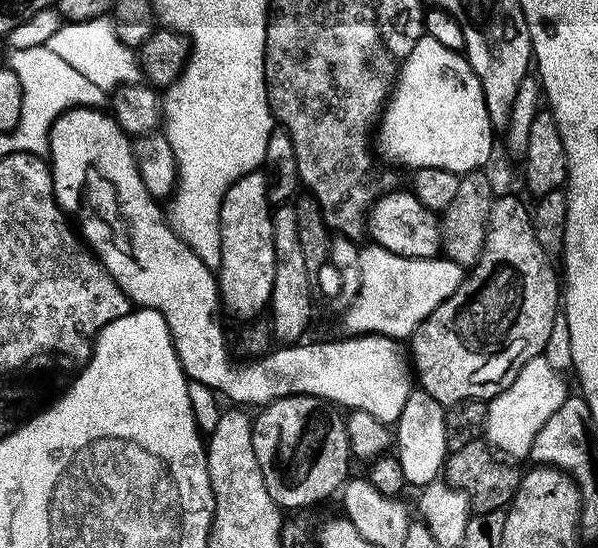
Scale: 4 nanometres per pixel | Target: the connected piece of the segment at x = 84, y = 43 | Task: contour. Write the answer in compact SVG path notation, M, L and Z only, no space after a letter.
M108 17L65 22L50 36L45 47L90 80L97 90L111 91L122 84L137 84L142 75L135 50L123 44L117 26Z

